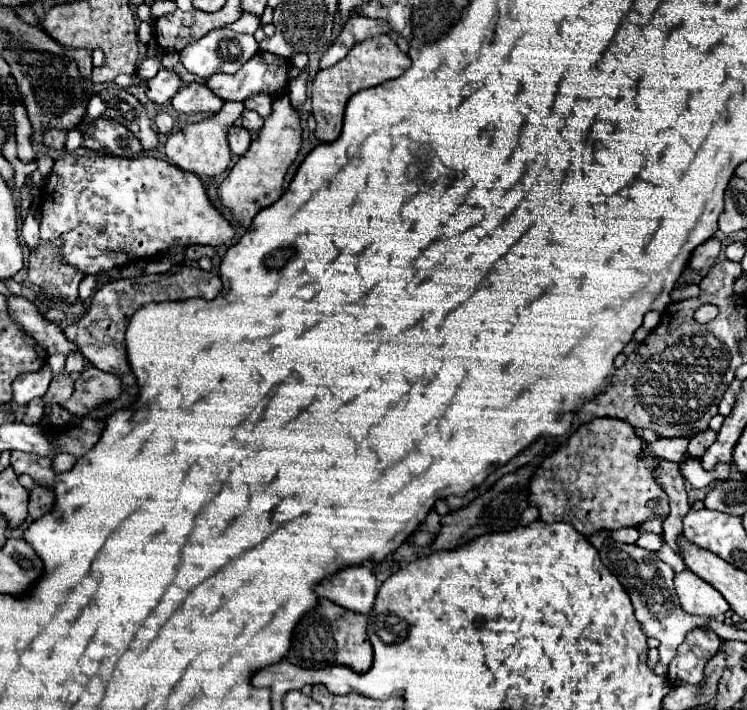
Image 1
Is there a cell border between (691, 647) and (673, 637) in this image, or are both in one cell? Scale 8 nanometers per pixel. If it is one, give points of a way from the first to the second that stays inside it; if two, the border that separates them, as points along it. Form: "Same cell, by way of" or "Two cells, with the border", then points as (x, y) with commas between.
Two cells, with the border (667, 678), (668, 668), (671, 659), (677, 652), (679, 645), (681, 645), (681, 643), (685, 641), (686, 636), (693, 629), (707, 628)

